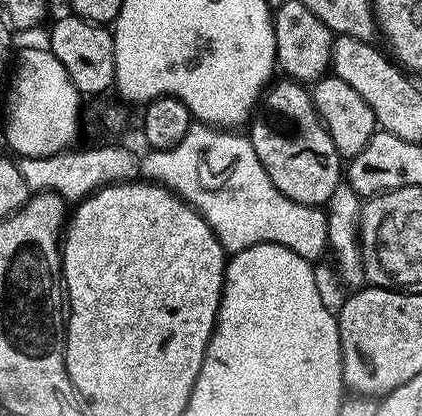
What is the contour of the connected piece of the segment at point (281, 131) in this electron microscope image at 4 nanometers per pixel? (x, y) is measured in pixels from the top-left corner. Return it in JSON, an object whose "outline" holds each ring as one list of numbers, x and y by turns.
{"outline":[[294,79,282,80,276,80,266,90,257,112,250,118,253,151,257,151,257,159,261,159,269,179,285,196,299,205,326,206,341,183,339,152,319,119,310,92]]}

